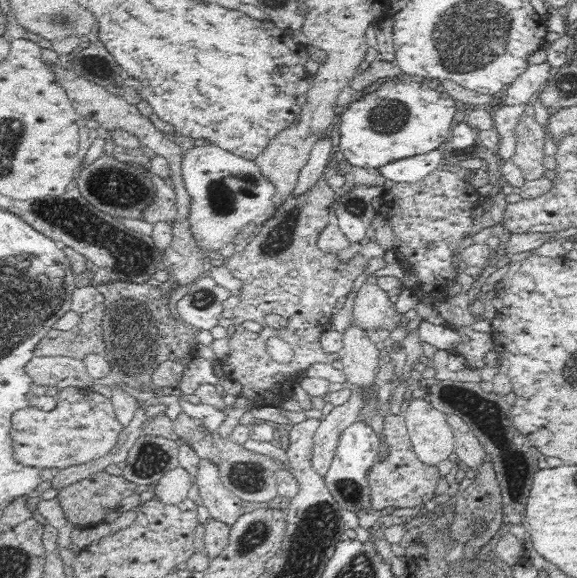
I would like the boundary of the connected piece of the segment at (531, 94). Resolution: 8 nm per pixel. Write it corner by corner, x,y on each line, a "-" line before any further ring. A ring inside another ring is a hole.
546,62
530,64
511,85
507,86
496,105
516,106
516,104
531,103
552,73
553,70

